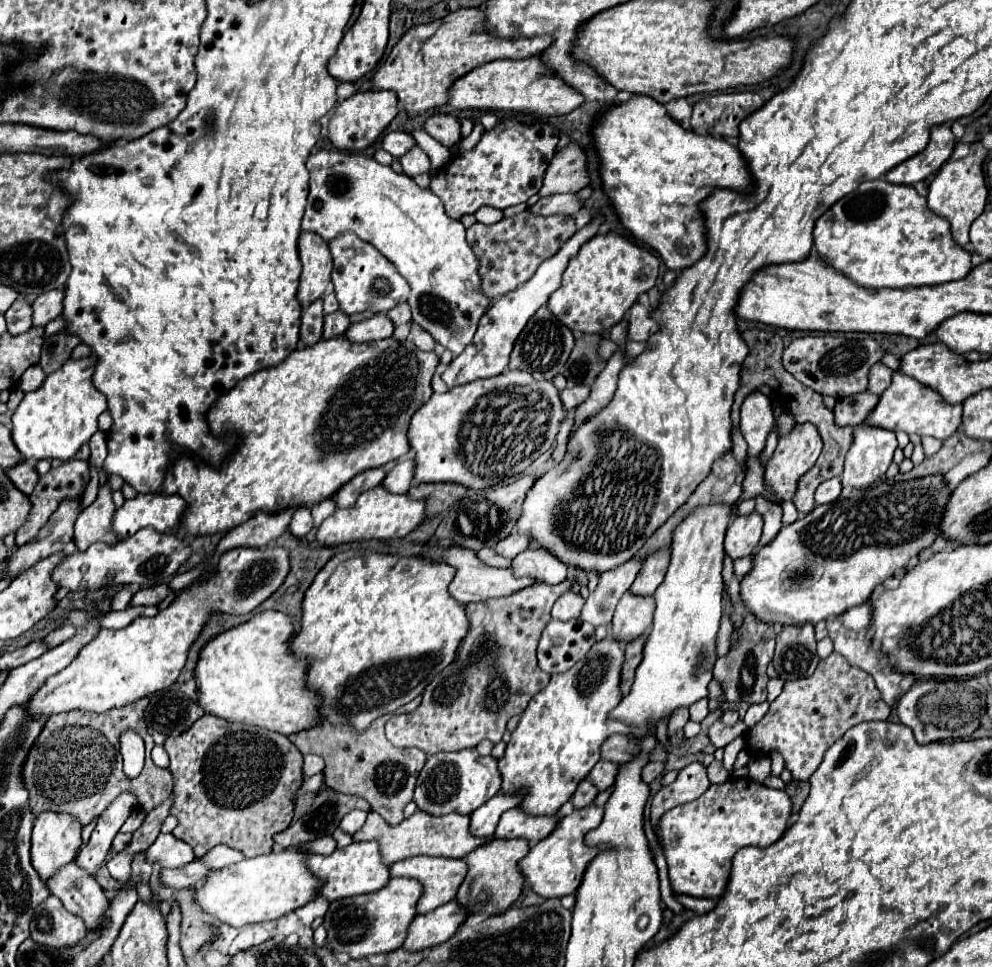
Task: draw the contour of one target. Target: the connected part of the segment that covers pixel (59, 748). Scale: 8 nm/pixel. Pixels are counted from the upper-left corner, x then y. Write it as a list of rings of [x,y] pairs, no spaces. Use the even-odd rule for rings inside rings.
[[[141,698],[139,702],[101,714],[91,714],[85,710],[53,714],[47,720],[39,738],[35,740],[29,758],[23,766],[23,780],[31,794],[33,812],[67,812],[77,816],[79,822],[85,826],[125,790],[133,792],[139,800],[139,808],[147,812],[153,810],[159,802],[165,802],[173,790],[173,776],[169,770],[157,768],[151,760],[153,738],[147,734],[147,726],[143,722],[147,702],[147,698]],[[127,728],[137,730],[147,746],[145,766],[137,778],[127,778],[123,772],[119,734]]]

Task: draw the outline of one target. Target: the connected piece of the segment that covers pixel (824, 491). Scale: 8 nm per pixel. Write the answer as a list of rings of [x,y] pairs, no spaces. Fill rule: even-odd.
[[[837,476],[837,478],[829,478],[829,480],[825,480],[825,482],[817,488],[817,492],[815,492],[815,502],[817,502],[817,504],[829,504],[829,502],[833,502],[839,494],[841,494],[841,478],[839,478],[839,476]]]

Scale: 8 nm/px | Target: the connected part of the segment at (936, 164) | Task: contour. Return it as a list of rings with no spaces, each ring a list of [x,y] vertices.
[[[933,126],[931,128],[931,140],[927,148],[913,158],[905,160],[903,164],[895,166],[885,174],[885,180],[891,184],[915,184],[919,180],[925,180],[927,176],[935,174],[953,154],[955,136],[949,126]]]

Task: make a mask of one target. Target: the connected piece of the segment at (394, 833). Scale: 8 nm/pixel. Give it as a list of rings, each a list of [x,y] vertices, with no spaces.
[[[417,810],[413,816],[405,818],[401,824],[397,826],[389,826],[387,822],[383,822],[383,818],[379,818],[379,814],[369,812],[367,822],[353,834],[353,840],[375,840],[379,842],[383,860],[387,864],[393,864],[397,860],[403,860],[407,856],[451,856],[451,858],[465,858],[469,852],[473,852],[475,848],[479,848],[481,844],[487,844],[491,840],[495,840],[495,836],[487,836],[487,838],[477,838],[469,834],[469,816],[463,814],[447,814],[447,816],[431,816],[427,812]]]

